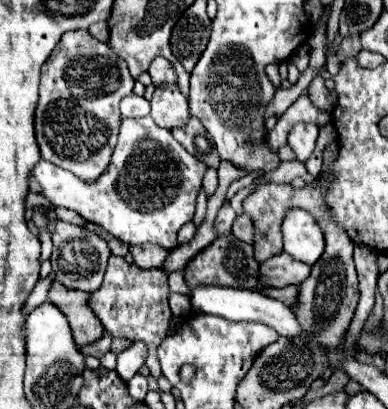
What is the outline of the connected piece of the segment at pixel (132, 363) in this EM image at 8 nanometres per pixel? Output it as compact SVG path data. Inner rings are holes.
M136 341L136 343L132 343L132 347L128 347L126 351L122 351L120 355L117 355L115 370L118 371L118 375L124 381L130 381L140 371L140 367L144 365L146 355L148 355L146 345L140 343L140 341Z

